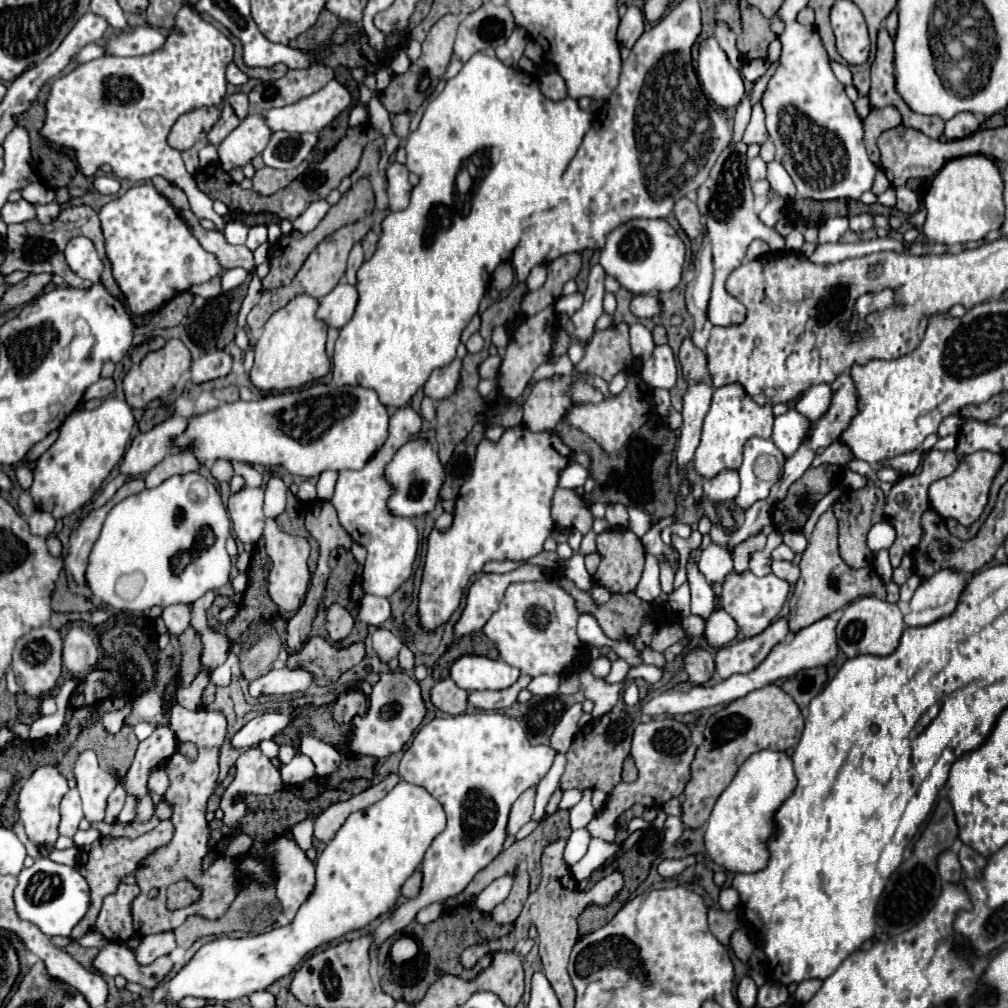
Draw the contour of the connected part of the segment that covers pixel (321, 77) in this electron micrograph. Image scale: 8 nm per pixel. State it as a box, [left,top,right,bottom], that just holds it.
[250,65,334,113]

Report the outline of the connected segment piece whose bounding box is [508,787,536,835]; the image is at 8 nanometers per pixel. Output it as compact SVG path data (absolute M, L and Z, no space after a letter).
M530 787L512 805L510 819L508 819L508 833L510 835L516 835L518 829L532 819L532 813L534 813L534 797L536 797L536 787Z

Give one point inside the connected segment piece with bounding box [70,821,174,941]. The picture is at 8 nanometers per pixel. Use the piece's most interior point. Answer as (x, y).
(104, 863)

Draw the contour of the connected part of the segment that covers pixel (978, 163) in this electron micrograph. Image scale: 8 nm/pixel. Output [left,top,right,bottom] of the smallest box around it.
[922,155,1004,245]

